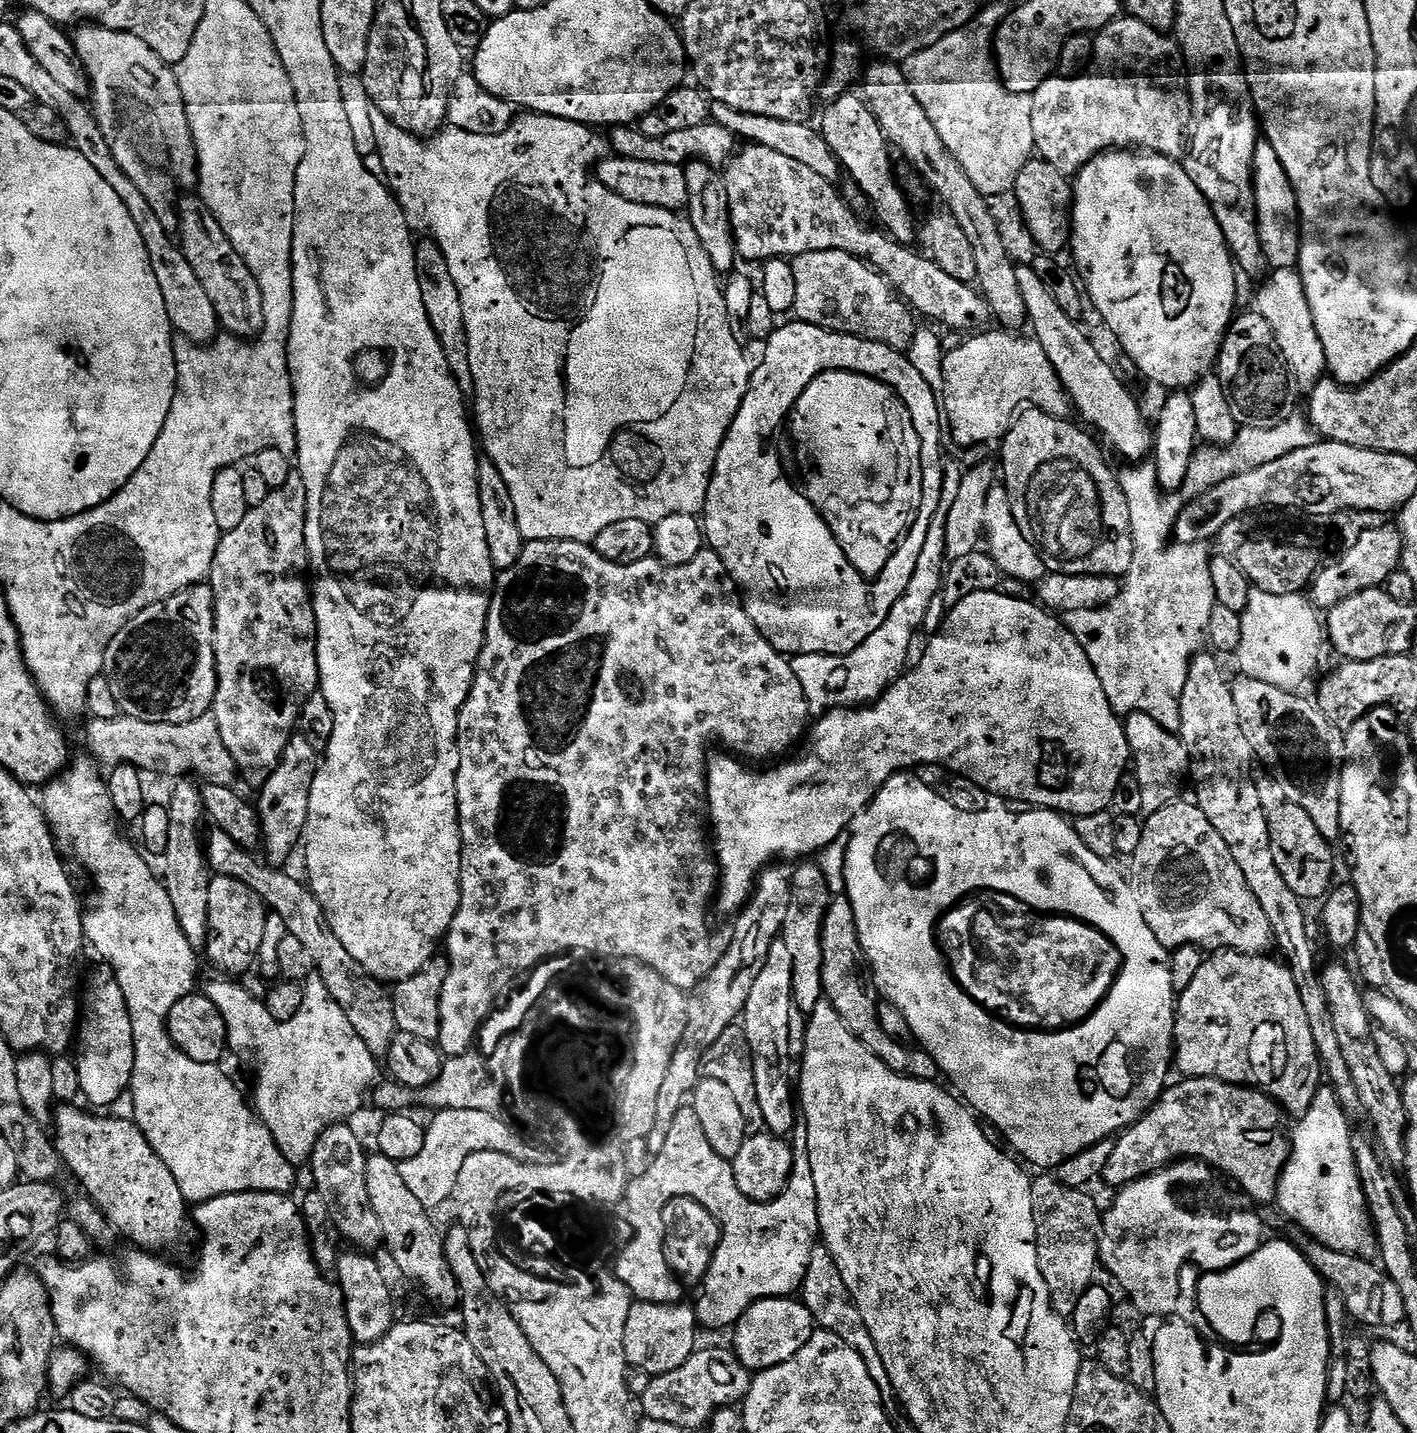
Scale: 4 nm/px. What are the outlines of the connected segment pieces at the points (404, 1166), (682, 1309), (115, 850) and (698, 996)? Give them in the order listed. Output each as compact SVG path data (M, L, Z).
M446 1110L437 1112L424 1128L422 1150L414 1158L399 1161L400 1173L406 1187L412 1191L418 1202L429 1210L440 1208L456 1195L458 1170L462 1170L466 1158L475 1152L497 1152L526 1164L537 1163L536 1152L504 1121L494 1114L482 1114L482 1110Z
M684 1302L679 1304L633 1303L630 1314L626 1318L626 1334L624 1335L624 1349L631 1367L641 1368L650 1377L661 1376L670 1370L678 1370L678 1366L682 1366L682 1362L686 1362L692 1357L693 1352L698 1348L698 1343L696 1344L698 1321L695 1307L687 1308L686 1304Z
M73 759L56 779L47 781L42 807L49 828L72 847L73 854L92 875L100 891L92 912L84 912L84 939L100 955L99 959L116 971L118 986L122 986L122 994L126 994L130 1030L134 1030L134 1070L130 1085L134 1094L134 1122L142 1130L146 1142L154 1146L154 1154L158 1154L158 1158L166 1162L170 1174L178 1178L178 1190L182 1190L189 1205L205 1204L219 1196L239 1192L291 1193L297 1169L280 1153L253 1105L244 1101L239 1086L223 1072L223 1067L194 1062L182 1054L170 1038L168 1015L182 998L193 995L198 952L186 942L186 934L182 934L182 926L178 926L178 914L174 914L174 902L170 902L163 879L152 873L149 861L135 843L132 845L120 837L121 825L108 797L105 777L102 772L100 776L97 761L87 759Z
M769 866L760 873L746 907L735 917L736 929L732 932L728 949L719 953L712 973L697 988L692 989L688 1001L686 1034L674 1058L670 1060L670 1070L666 1070L666 1079L658 1094L658 1118L650 1135L653 1149L663 1147L674 1118L700 1083L700 1063L704 1060L706 1050L714 1046L718 1038L722 1038L727 1028L733 1027L741 1019L746 998L750 998L750 989L754 987L758 974L762 974L762 966L766 966L766 954L770 954L772 943L781 939L786 910L790 910L792 873L793 869L788 866Z

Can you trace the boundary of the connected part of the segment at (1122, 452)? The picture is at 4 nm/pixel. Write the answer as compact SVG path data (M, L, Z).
M1020 266L1017 267L1016 274L1018 286L1022 290L1022 302L1026 302L1027 323L1030 328L1032 324L1031 335L1041 344L1043 350L1046 350L1050 365L1057 372L1075 415L1080 415L1079 419L1089 429L1096 428L1095 435L1109 449L1112 447L1122 459L1132 460L1128 462L1143 461L1147 452L1149 455L1154 440L1149 427L1147 430L1144 426L1144 418L1131 390L1100 357L1099 350L1088 341L1087 334L1079 328L1081 325L1066 316L1065 311L1050 294L1048 286L1038 278L1034 270L1030 266Z

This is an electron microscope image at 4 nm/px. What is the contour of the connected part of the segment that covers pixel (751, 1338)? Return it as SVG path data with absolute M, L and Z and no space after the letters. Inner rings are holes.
M799 1299L760 1300L757 1304L751 1304L734 1326L734 1351L742 1366L746 1366L753 1373L765 1372L768 1368L794 1358L794 1354L798 1354L798 1350L802 1350L806 1342L810 1342L813 1331L814 1321L810 1310Z

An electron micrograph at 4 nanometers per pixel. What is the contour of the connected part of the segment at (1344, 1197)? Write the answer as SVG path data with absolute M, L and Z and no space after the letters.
M1321 1087L1310 1110L1299 1117L1297 1124L1300 1125L1291 1133L1292 1154L1288 1157L1288 1165L1284 1168L1284 1177L1280 1179L1276 1204L1294 1223L1301 1224L1309 1232L1307 1235L1319 1244L1325 1244L1330 1250L1349 1252L1352 1256L1372 1258L1378 1252L1376 1229L1372 1226L1372 1215L1368 1212L1362 1182L1358 1178L1352 1149L1354 1129L1348 1123L1350 1123L1350 1117L1336 1101L1336 1093L1331 1087Z

